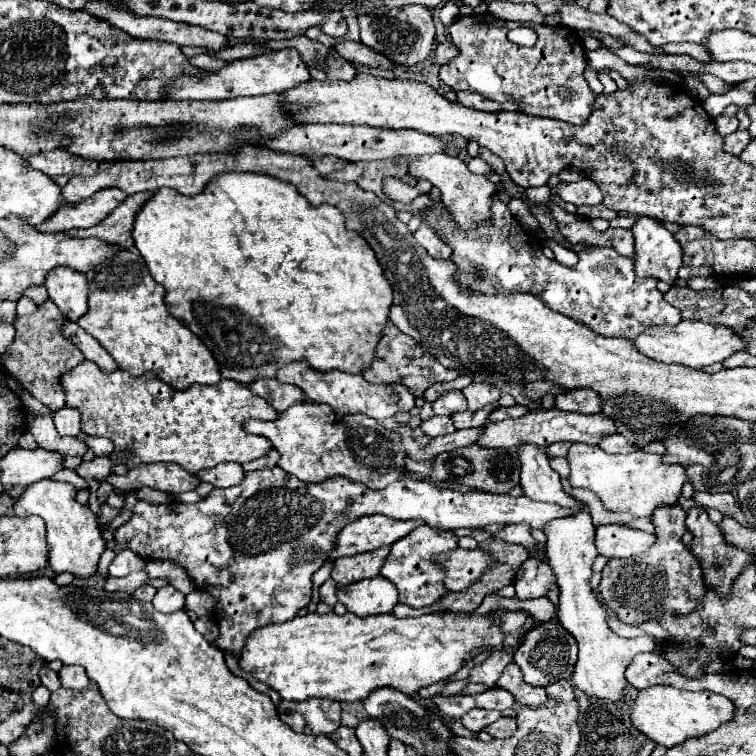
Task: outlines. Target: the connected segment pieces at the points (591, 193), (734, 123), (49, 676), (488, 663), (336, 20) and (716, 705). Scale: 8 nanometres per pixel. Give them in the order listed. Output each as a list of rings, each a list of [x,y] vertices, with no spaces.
[[[583,177],[577,183],[559,183],[559,195],[563,201],[569,201],[577,207],[579,205],[599,205],[603,201],[601,191],[587,177]]]
[[[719,115],[719,117],[715,119],[715,125],[717,125],[717,131],[725,137],[725,135],[737,131],[739,119],[737,119],[737,117],[727,117],[727,115]]]
[[[45,665],[45,669],[41,669],[41,673],[39,673],[39,679],[41,679],[41,683],[49,689],[49,691],[57,691],[59,687],[61,687],[61,681],[59,681],[59,675],[53,671],[53,669],[49,669],[47,665]]]
[[[511,647],[497,651],[497,653],[491,653],[483,663],[477,663],[471,667],[467,681],[469,683],[481,683],[485,687],[495,687],[497,679],[501,677],[503,667],[509,661],[513,661],[513,653],[515,653],[515,649],[511,649]]]
[[[327,13],[327,21],[321,25],[321,29],[331,37],[343,37],[347,33],[347,23],[341,19],[341,13]]]
[[[655,685],[639,691],[633,703],[631,721],[641,733],[645,733],[655,743],[673,747],[687,739],[701,737],[715,731],[723,723],[731,721],[733,713],[735,713],[735,705],[723,695],[717,695],[711,691],[693,693],[693,691],[681,691],[669,685]]]

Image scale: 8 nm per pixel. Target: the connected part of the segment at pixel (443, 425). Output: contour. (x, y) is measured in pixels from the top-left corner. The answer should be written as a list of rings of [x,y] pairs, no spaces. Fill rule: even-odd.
[[[433,417],[429,421],[421,423],[421,429],[429,435],[429,437],[439,437],[439,435],[447,435],[455,431],[455,425],[451,421],[451,417]]]

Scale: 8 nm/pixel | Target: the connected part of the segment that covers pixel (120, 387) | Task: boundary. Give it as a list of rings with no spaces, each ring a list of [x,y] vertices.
[[[83,361],[61,377],[61,385],[67,393],[67,407],[81,411],[83,433],[113,441],[113,465],[133,469],[157,461],[189,463],[181,467],[199,473],[227,461],[247,463],[273,449],[265,437],[243,431],[243,423],[247,419],[275,421],[279,413],[265,399],[253,395],[249,387],[229,379],[221,379],[211,387],[191,385],[185,391],[175,391],[153,373],[143,377],[131,377],[121,369],[103,373],[91,361]]]

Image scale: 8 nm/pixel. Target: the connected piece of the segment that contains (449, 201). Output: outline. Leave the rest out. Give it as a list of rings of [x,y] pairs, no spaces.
[[[437,153],[437,155],[423,155],[423,157],[407,157],[409,159],[409,173],[419,179],[431,181],[439,191],[443,205],[451,211],[455,221],[463,227],[469,229],[475,223],[475,217],[489,217],[489,205],[491,205],[491,195],[495,193],[495,185],[489,183],[483,175],[475,175],[467,169],[467,165],[451,155]]]

